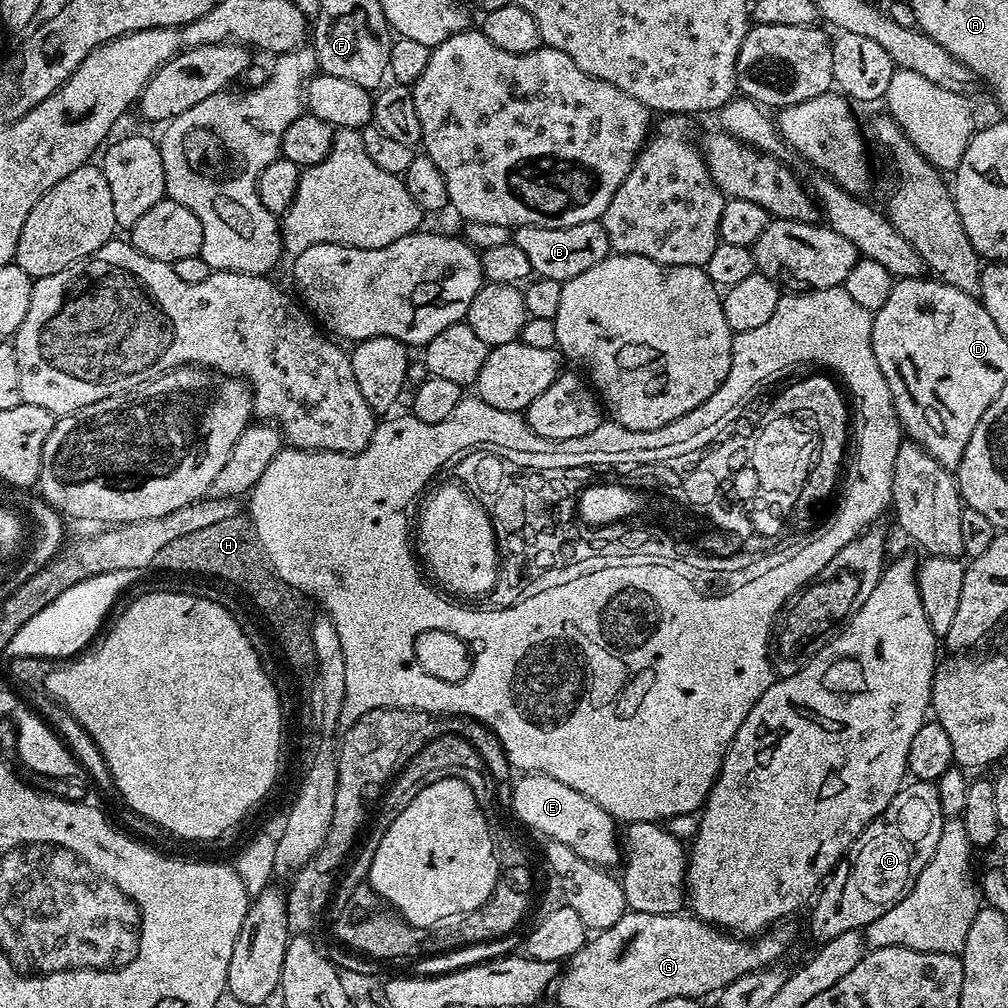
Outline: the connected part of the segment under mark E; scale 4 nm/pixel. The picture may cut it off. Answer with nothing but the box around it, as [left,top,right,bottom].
[510,772,622,869]

